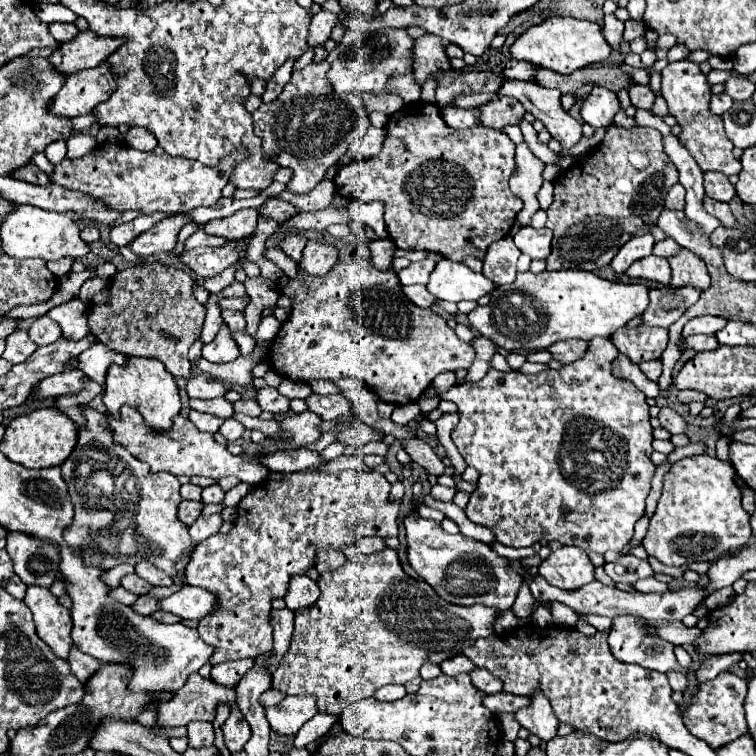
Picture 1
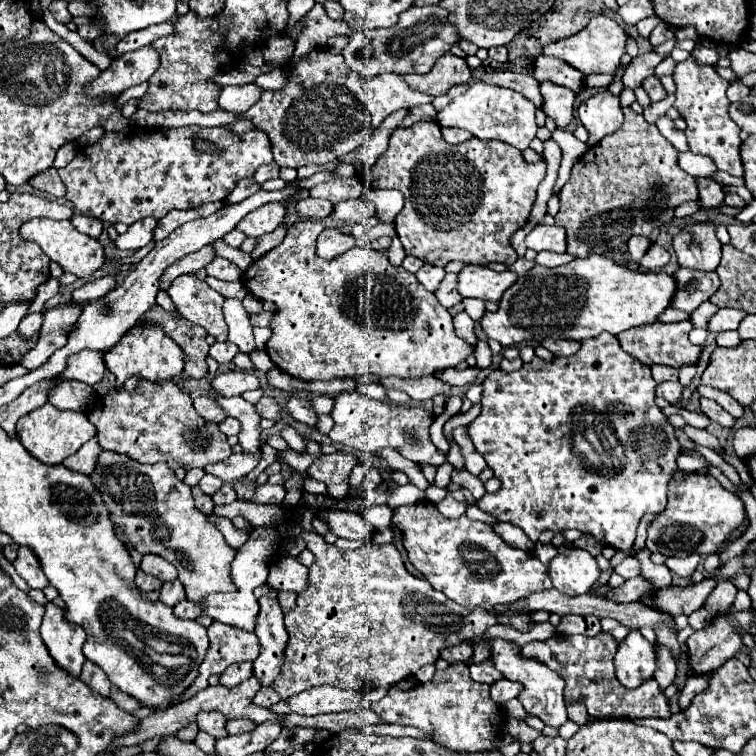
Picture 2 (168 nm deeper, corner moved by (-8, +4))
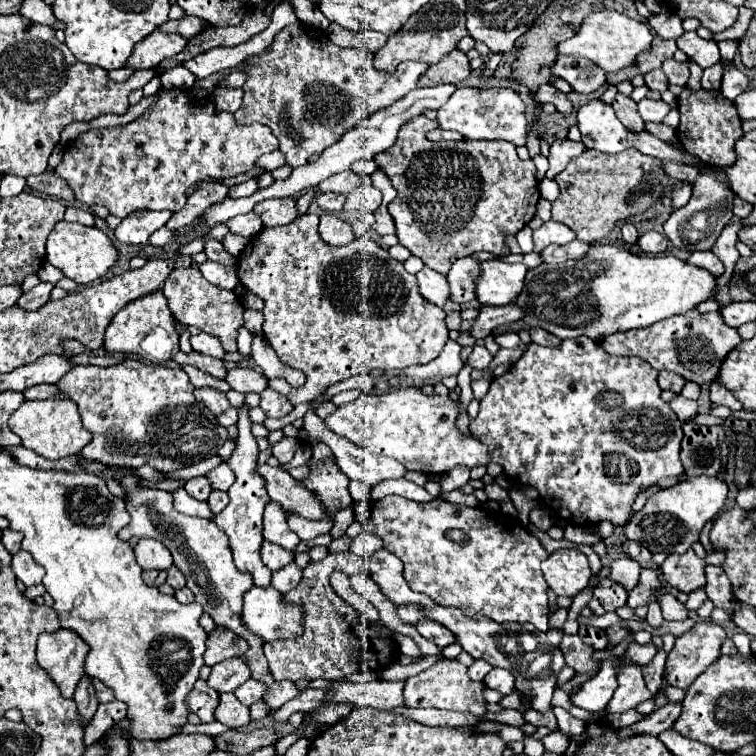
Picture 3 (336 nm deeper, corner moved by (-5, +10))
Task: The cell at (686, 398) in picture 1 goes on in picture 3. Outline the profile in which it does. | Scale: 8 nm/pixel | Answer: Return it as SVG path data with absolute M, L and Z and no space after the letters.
M717 382L709 384L709 396L711 396L711 402L713 402L713 404L727 406L727 408L731 408L732 411L741 410L741 408L743 408L743 404L741 404L727 388L723 388L723 386L717 384Z

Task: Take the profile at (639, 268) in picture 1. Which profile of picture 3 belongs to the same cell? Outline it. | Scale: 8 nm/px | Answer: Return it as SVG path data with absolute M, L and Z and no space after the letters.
M655 230L651 232L645 232L641 238L639 238L639 248L641 252L645 254L651 254L651 256L659 256L659 254L665 254L667 250L667 238Z

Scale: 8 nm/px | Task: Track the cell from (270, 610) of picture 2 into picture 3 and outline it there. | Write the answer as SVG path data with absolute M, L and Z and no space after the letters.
M243 404L237 408L239 410L239 420L237 420L237 428L239 428L239 436L235 440L235 450L231 454L231 458L227 460L227 464L233 468L235 472L235 482L233 486L227 490L231 502L213 518L213 522L223 528L223 532L229 536L229 544L233 550L233 558L235 558L235 566L241 572L249 572L253 576L253 584L259 588L269 588L271 586L271 570L263 564L261 560L261 544L263 544L263 536L261 536L261 516L263 516L263 508L271 502L269 494L265 492L265 480L261 478L261 474L257 474L257 456L259 456L259 448L257 448L257 440L251 434L251 418L249 418L249 406Z

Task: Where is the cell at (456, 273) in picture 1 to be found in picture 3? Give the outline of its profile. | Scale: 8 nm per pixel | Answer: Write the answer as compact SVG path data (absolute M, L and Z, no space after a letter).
M499 260L479 262L475 296L481 304L489 306L511 304L523 288L525 274L527 274L525 264L503 264Z

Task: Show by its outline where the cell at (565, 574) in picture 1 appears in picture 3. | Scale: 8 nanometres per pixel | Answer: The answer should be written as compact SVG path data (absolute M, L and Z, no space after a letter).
M565 548L565 550L553 552L541 564L541 570L549 588L557 596L575 596L591 580L589 560L577 548Z

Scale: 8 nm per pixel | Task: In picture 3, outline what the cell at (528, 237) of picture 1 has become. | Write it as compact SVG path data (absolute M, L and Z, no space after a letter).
M543 222L537 230L533 230L533 242L535 242L535 252L541 252L549 244L567 244L569 240L575 238L575 232L569 230L565 224L559 222Z

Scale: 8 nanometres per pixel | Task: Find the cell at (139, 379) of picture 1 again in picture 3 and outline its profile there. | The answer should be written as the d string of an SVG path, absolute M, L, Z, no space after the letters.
M153 292L149 296L137 298L129 302L125 308L121 308L111 324L107 326L105 344L103 344L107 356L139 356L149 360L151 364L165 364L173 360L173 356L179 352L179 332L175 330L175 318L169 312L169 306L165 304L163 292Z

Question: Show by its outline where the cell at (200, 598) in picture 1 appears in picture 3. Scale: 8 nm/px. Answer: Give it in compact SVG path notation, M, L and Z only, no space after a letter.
M275 588L245 592L241 620L261 640L289 638L303 632L303 610L295 604L283 604L283 594Z

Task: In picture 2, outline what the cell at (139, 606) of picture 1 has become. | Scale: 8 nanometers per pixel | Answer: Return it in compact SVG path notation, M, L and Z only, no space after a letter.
M172 580L172 582L166 582L160 590L160 602L168 604L168 606L176 606L180 600L184 600L186 594L184 594L184 586L180 580Z

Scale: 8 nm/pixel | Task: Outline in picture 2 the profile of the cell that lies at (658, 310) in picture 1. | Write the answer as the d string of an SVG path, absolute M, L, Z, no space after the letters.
M680 268L674 276L678 282L678 292L674 296L672 308L680 308L686 312L696 310L702 302L706 302L720 288L720 278L716 272Z

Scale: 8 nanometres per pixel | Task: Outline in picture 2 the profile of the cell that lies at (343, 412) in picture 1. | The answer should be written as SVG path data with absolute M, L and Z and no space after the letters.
M342 392L336 396L336 406L330 416L334 418L334 428L328 436L338 446L348 446L370 456L380 456L382 448L394 448L416 464L430 464L436 468L446 462L446 454L440 452L430 440L430 424L434 422L434 414L422 406L398 406L372 400L360 392Z

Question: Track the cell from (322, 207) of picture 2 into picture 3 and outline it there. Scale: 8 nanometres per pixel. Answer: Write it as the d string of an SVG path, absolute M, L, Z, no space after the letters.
M319 194L315 198L315 202L319 204L319 208L323 212L339 212L343 208L345 196L343 194Z

